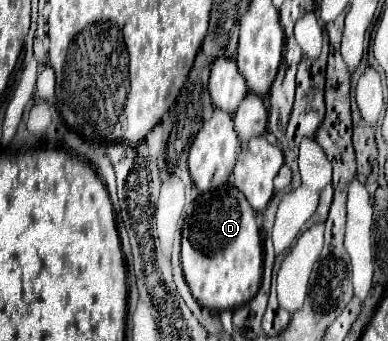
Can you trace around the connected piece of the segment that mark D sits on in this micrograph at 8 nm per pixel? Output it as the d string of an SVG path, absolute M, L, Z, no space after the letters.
M231 185L201 193L195 201L193 213L187 215L183 223L183 239L181 239L181 259L183 259L183 273L187 285L201 307L223 311L235 309L255 297L261 283L263 273L263 245L259 227L255 223L255 211L247 205L247 199Z

